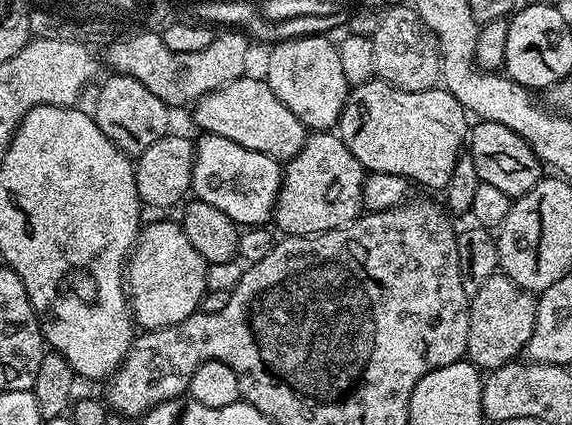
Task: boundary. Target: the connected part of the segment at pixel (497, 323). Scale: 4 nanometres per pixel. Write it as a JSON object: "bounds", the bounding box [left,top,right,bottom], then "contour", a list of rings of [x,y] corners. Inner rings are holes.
{"bounds":[468,273,537,373],"contour":[[[501,273],[488,277],[480,289],[470,296],[468,317],[469,362],[483,372],[489,373],[505,363],[513,363],[525,352],[536,325],[537,298],[531,292],[520,289],[507,275]]]}

